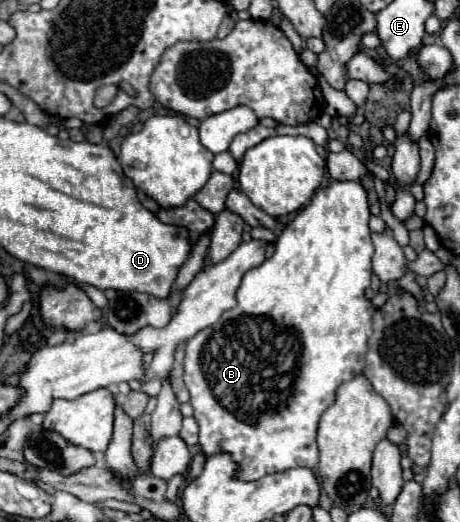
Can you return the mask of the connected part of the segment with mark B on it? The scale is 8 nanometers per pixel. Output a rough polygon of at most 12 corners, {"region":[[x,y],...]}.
{"region":[[360,181],[320,187],[184,349],[206,457],[318,465],[374,305]]}

